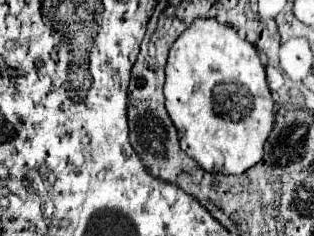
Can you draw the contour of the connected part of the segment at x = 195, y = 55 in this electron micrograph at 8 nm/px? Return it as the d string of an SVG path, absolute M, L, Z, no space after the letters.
M197 19L175 39L165 65L163 93L167 113L179 133L181 149L205 171L241 175L261 161L265 139L275 121L275 101L267 87L265 65L257 49L229 25L219 25L215 19Z

